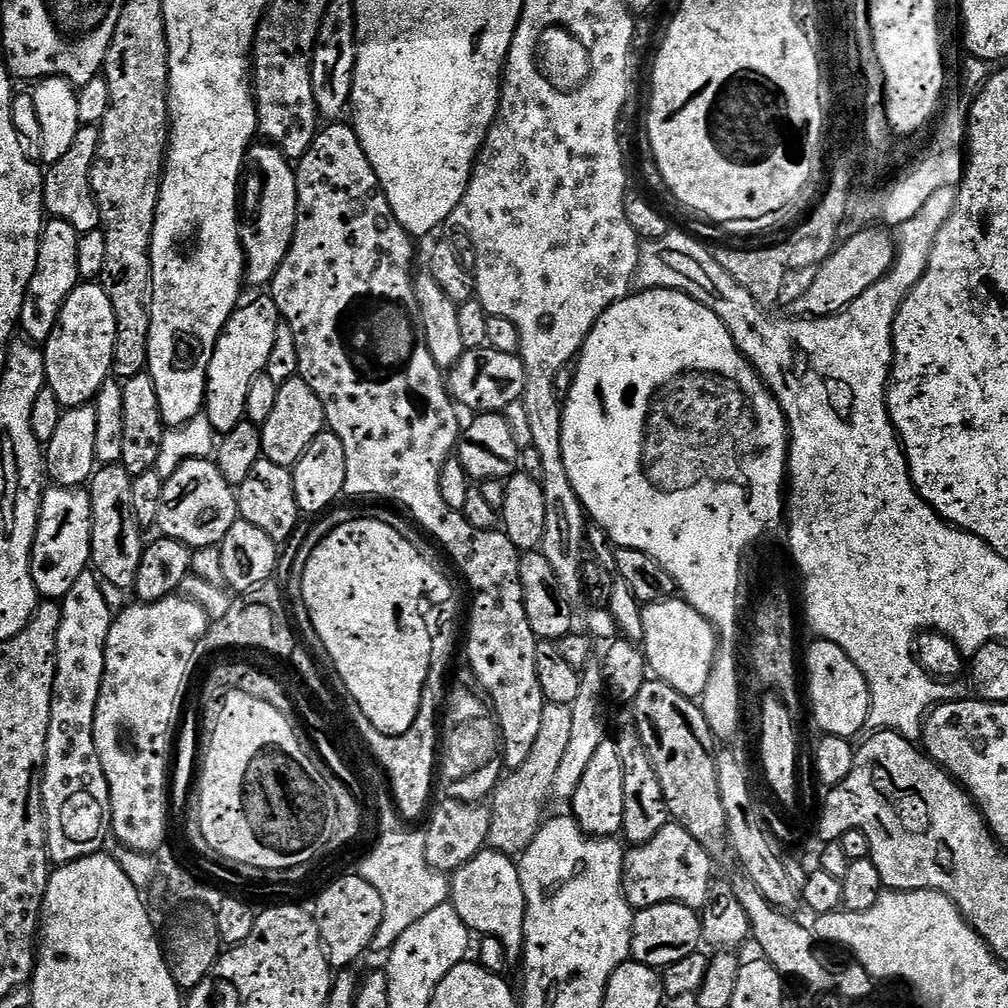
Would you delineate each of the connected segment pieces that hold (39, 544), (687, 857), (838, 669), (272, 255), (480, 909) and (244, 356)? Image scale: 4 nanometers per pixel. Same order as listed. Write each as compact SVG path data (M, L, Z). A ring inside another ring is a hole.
M52 486L45 491L44 495L40 497L40 521L36 527L36 537L32 543L32 577L34 578L34 586L37 593L45 601L60 602L63 601L66 594L70 594L70 586L74 586L74 582L78 582L78 578L83 572L89 571L92 563L92 494L87 487L81 486L79 488L62 488L59 486Z
M669 822L650 842L629 847L624 854L624 896L634 910L658 906L659 904L681 904L700 910L708 901L711 886L713 857L680 824Z
M813 639L813 644L809 646L808 653L803 653L802 664L808 667L808 700L812 703L812 716L816 719L819 730L825 736L846 736L856 738L860 731L865 731L868 723L868 715L870 714L870 690L866 678L862 674L862 670L858 670L858 666L854 666L854 662L850 662L850 658L846 654L846 650L842 650L834 642Z
M256 142L250 148L250 164L260 171L264 185L260 188L260 201L256 204L256 217L240 229L240 245L244 251L244 278L256 290L271 285L282 258L292 245L298 214L298 186L296 169L276 148L267 142Z
M485 850L470 862L463 864L450 876L450 903L466 927L480 936L493 936L506 946L509 958L516 958L524 951L524 923L526 922L526 894L522 894L522 878L517 861L509 853Z
M256 294L253 300L247 300L230 314L210 358L203 415L208 417L216 434L229 432L234 430L234 426L245 423L246 394L250 394L250 382L267 369L270 353L274 351L274 334L278 334L278 326L282 322L271 294Z

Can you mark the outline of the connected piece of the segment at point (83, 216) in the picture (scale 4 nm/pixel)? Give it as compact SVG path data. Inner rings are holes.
M82 126L70 142L70 150L58 158L58 162L47 165L44 172L44 211L53 220L70 222L78 233L94 232L101 227L100 211L92 194L92 162L96 157L100 130L96 126Z

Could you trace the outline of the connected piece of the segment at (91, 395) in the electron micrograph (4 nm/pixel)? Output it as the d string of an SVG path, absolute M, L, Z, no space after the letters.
M99 282L77 284L60 307L58 322L42 348L46 387L54 390L61 408L83 408L95 401L100 387L110 379L115 345L114 306L104 285Z

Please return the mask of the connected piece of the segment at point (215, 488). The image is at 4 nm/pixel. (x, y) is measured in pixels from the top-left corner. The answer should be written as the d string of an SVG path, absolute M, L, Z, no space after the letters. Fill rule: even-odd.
M211 459L182 462L172 477L165 479L162 502L158 502L155 527L160 536L169 536L193 550L218 546L238 518L237 489L222 478L222 470Z

